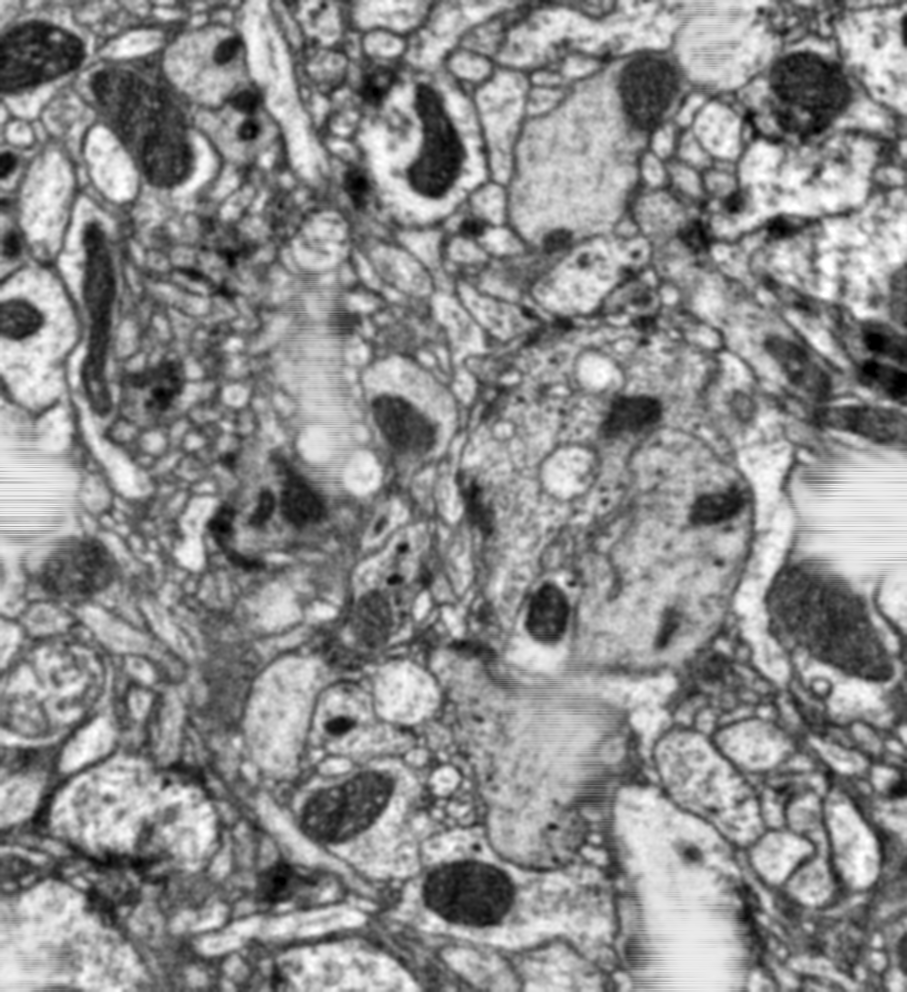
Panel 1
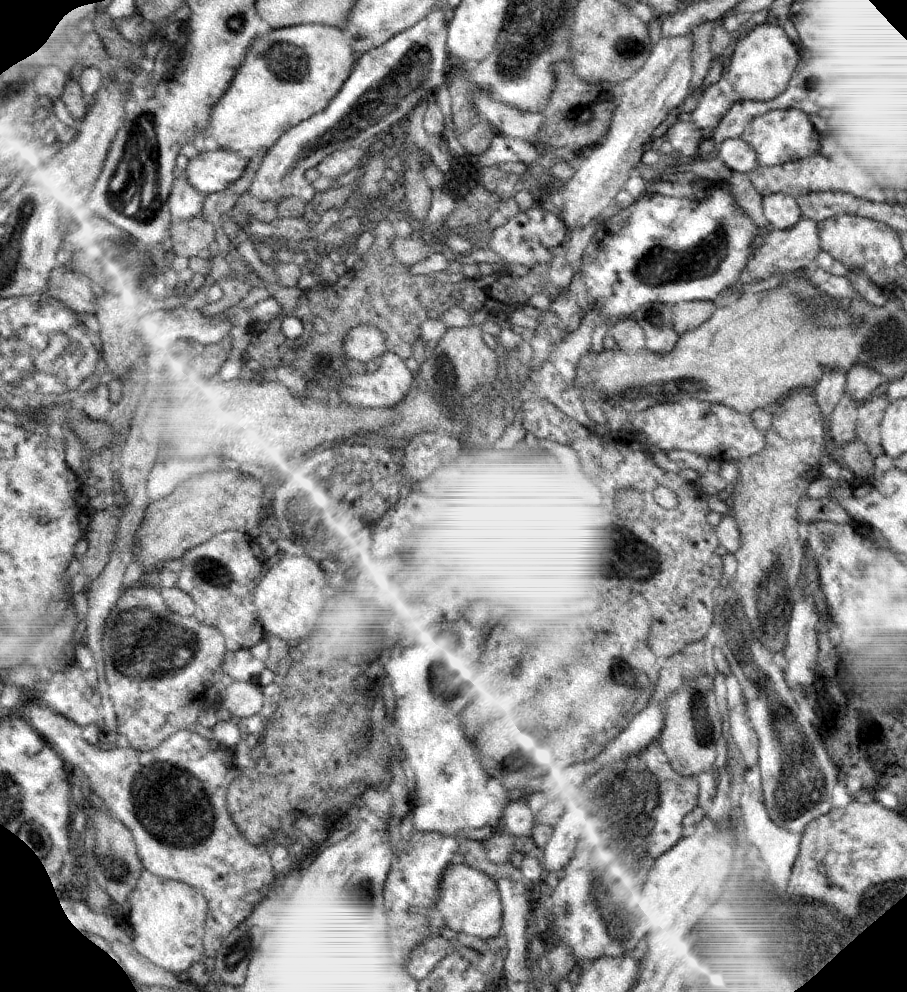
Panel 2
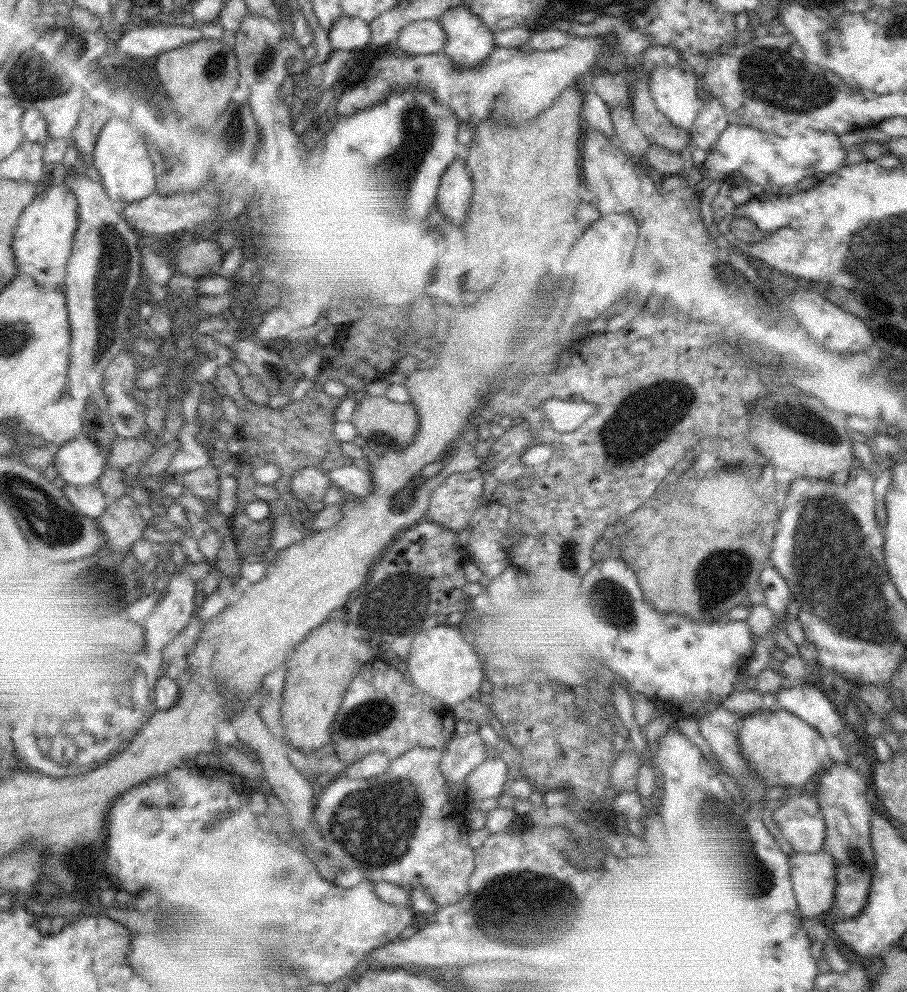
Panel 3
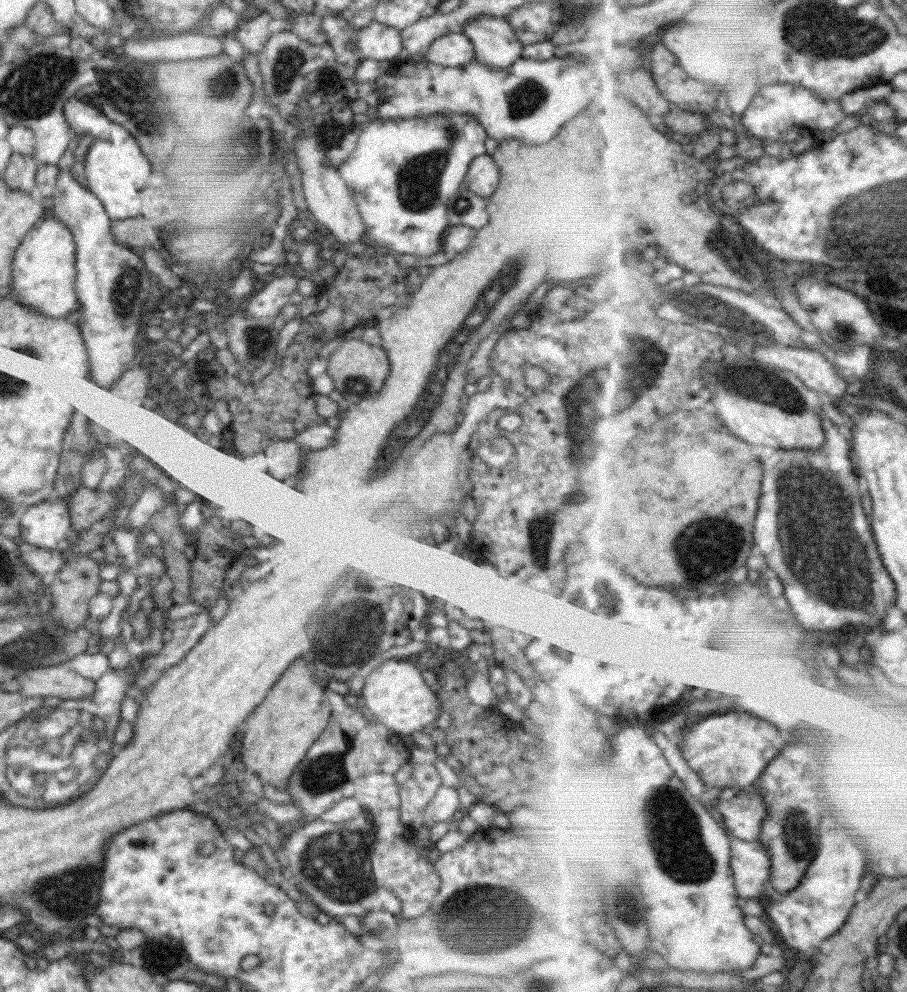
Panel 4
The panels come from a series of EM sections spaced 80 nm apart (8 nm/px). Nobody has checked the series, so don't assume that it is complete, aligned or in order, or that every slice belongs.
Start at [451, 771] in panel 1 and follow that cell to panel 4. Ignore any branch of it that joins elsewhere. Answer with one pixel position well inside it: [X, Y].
[443, 805]

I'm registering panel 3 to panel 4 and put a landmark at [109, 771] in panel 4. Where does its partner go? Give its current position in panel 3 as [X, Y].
[143, 726]

